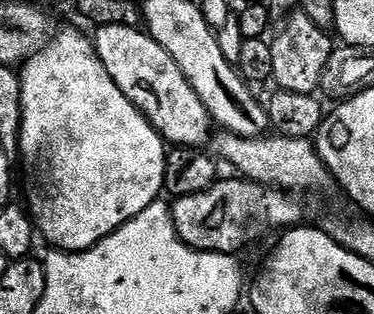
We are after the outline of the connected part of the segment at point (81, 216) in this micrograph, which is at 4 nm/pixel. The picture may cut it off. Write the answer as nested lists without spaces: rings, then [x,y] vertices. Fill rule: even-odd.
[[[62,31],[59,35],[57,32],[45,47],[40,48],[38,52],[23,62],[20,67],[20,78],[22,80],[22,132],[18,138],[18,149],[20,160],[22,159],[22,167],[26,170],[27,201],[25,200],[25,202],[28,204],[28,210],[33,218],[37,234],[41,238],[43,235],[51,243],[49,246],[59,251],[86,251],[90,247],[95,247],[101,239],[108,237],[116,229],[120,229],[125,223],[132,221],[140,213],[144,213],[144,209],[148,209],[148,205],[159,202],[166,186],[164,169],[166,168],[168,144],[162,138],[162,134],[136,110],[132,105],[132,101],[128,101],[128,97],[124,97],[124,93],[120,93],[116,81],[112,81],[112,77],[108,77],[108,69],[104,69],[102,63],[97,61],[91,61],[91,63],[66,63],[66,43],[78,43],[81,39],[82,35],[78,31]]]

